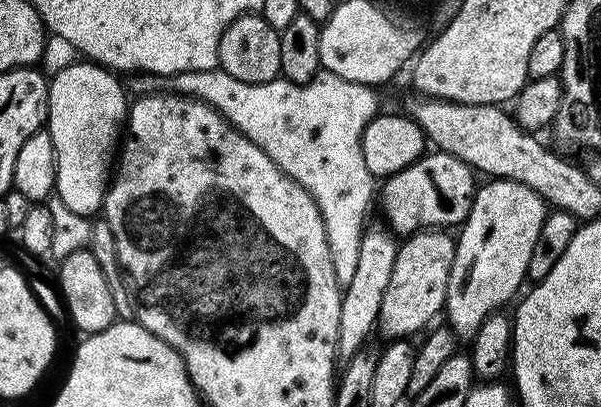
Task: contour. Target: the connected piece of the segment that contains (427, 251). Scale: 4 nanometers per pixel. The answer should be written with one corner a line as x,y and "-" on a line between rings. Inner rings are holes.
423,229
420,233
409,234
399,244
392,280
388,283
388,291
384,291
384,303
380,303
378,316
377,328
380,333
382,329
386,339
413,338
413,333
421,334
431,324
429,321
445,310
455,243
455,238
446,233
449,232
442,229

